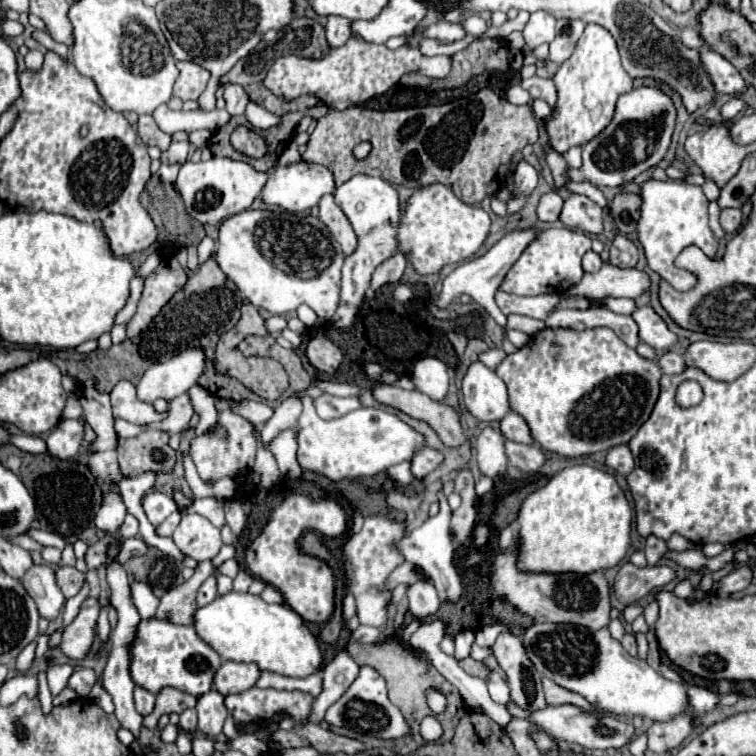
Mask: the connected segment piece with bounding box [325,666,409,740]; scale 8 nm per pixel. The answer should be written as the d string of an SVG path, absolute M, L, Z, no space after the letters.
M359 666L357 678L347 688L347 692L335 704L329 706L329 710L325 714L325 720L331 726L345 726L345 728L349 728L353 732L375 736L375 738L393 740L393 738L401 738L401 736L405 736L409 732L409 726L407 726L403 714L387 698L385 678L371 666Z

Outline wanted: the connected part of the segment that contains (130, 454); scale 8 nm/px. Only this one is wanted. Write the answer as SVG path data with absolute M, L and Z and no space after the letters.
M149 428L133 438L119 438L117 462L121 474L127 478L141 476L143 472L171 472L177 462L175 450L167 444L169 434L159 428Z

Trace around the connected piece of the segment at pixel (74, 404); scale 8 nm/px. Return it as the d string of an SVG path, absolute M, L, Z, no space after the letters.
M69 398L67 406L63 410L63 418L79 418L81 414L83 414L83 408L81 408L79 400L77 398Z

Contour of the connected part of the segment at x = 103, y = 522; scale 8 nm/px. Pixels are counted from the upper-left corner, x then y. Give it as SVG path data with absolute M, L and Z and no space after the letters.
M109 490L103 494L101 508L95 516L95 526L115 538L115 536L119 536L119 528L121 528L125 516L127 516L127 508L123 504L121 494L117 490Z

